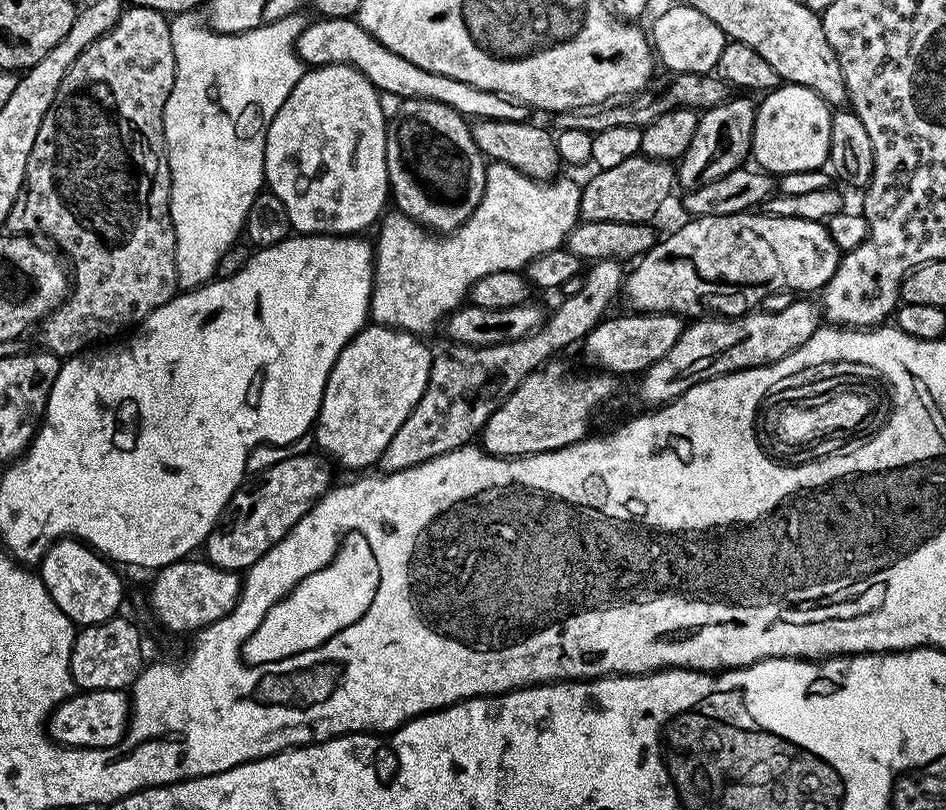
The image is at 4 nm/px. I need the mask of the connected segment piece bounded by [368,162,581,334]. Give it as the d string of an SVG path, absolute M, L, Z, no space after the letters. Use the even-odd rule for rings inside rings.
M492 162L484 170L482 202L478 202L474 214L470 214L466 223L453 232L430 234L429 229L423 228L406 214L398 210L385 211L378 224L384 240L375 241L374 244L372 297L368 307L371 323L413 334L425 334L435 328L437 331L442 322L469 299L478 278L486 278L486 274L498 274L498 270L515 272L523 269L538 250L548 252L564 248L568 235L580 220L580 190L581 185L572 180L532 180L510 166Z

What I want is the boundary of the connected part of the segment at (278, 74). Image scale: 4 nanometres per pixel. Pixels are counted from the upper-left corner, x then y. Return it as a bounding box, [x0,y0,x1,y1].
[164,14,306,286]

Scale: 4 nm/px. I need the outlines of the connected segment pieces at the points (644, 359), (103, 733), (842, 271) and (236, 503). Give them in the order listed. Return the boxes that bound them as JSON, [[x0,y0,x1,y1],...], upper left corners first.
[[582,311,686,377],[46,691,130,748],[818,244,904,328],[202,455,333,573]]

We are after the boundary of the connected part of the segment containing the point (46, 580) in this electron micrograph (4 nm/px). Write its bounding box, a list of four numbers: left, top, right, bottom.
[38,538,124,626]

